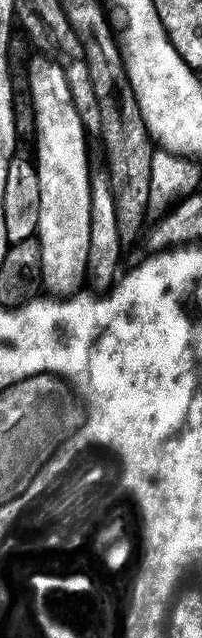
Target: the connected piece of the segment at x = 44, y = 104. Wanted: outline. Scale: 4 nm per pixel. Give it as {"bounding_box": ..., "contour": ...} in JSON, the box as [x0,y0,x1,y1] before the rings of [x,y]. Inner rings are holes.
{"bounding_box":[27,55,93,297],"contour":[[[39,55],[27,71],[27,83],[31,86],[31,103],[35,106],[35,155],[41,185],[41,217],[37,232],[43,248],[43,285],[52,296],[70,297],[80,294],[83,276],[88,276],[89,237],[91,232],[91,177],[93,167],[87,164],[89,136],[83,128],[77,105],[73,105],[73,93],[69,89],[64,64],[54,63]]]}

